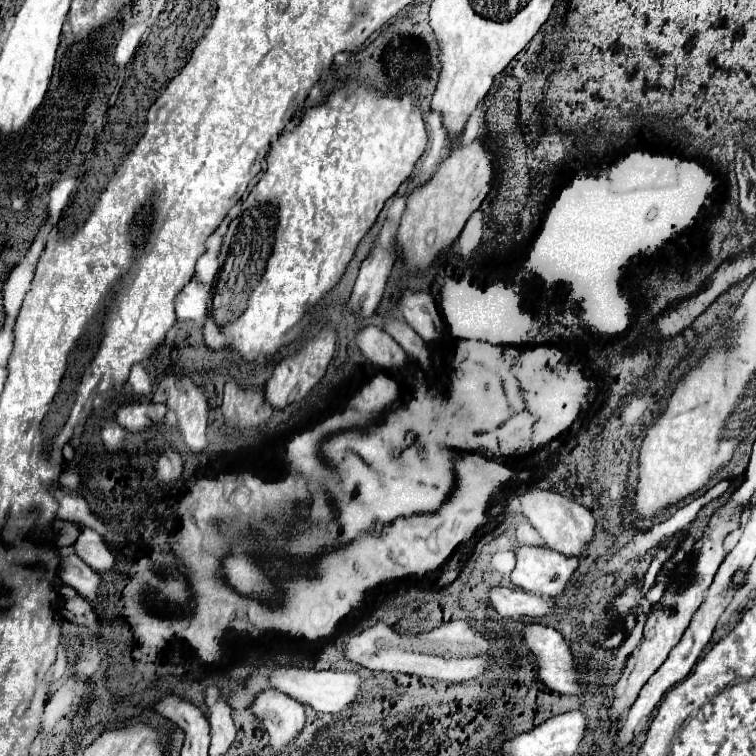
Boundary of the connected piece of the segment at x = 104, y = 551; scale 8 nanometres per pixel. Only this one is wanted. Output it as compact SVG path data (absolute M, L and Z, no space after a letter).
M85 528L73 546L77 554L99 572L107 572L115 566L115 552L109 550L105 540L91 528Z

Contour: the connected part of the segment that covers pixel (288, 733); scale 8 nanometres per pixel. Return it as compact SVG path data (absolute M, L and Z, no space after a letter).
M275 688L259 692L251 702L251 712L269 732L271 746L275 750L273 754L281 754L281 750L305 724L303 704Z

